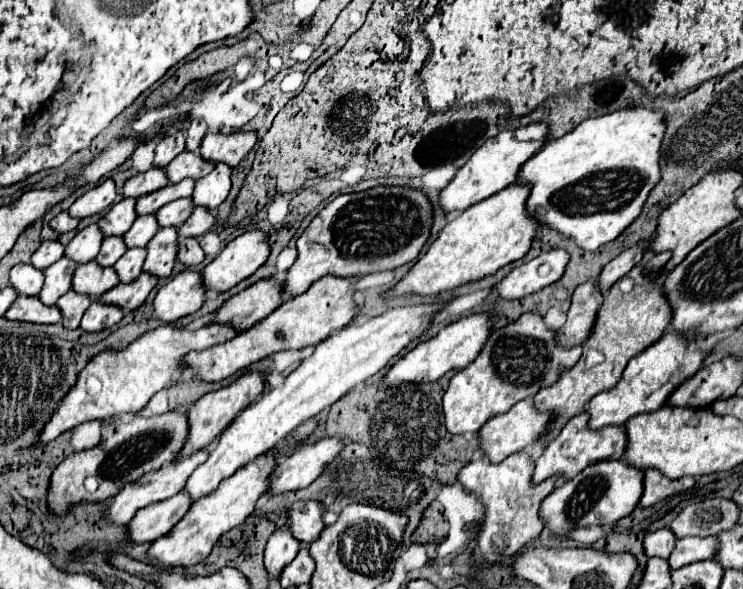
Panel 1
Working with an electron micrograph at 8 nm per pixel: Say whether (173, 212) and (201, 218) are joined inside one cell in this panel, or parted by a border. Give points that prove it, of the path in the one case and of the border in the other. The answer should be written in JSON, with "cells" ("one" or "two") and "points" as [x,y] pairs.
{"cells":"two","points":[[177,228],[180,225],[182,225],[182,223],[184,223],[184,221],[186,221],[188,217],[190,217],[195,207]]}

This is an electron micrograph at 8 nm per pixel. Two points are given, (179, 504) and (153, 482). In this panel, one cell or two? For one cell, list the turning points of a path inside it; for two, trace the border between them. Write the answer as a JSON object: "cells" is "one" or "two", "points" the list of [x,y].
{"cells":"two","points":[[127,524],[134,519],[135,514],[140,509],[160,501],[165,501],[183,492]]}

